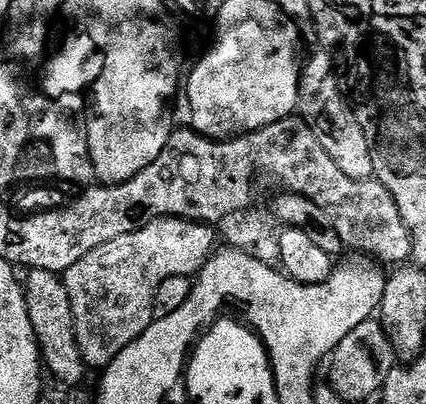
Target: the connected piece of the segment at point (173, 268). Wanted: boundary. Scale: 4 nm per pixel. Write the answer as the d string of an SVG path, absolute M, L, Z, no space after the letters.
M155 217L128 235L103 243L64 275L80 355L91 370L101 371L155 324L154 300L164 279L193 278L215 252L216 233L209 224L179 217Z

